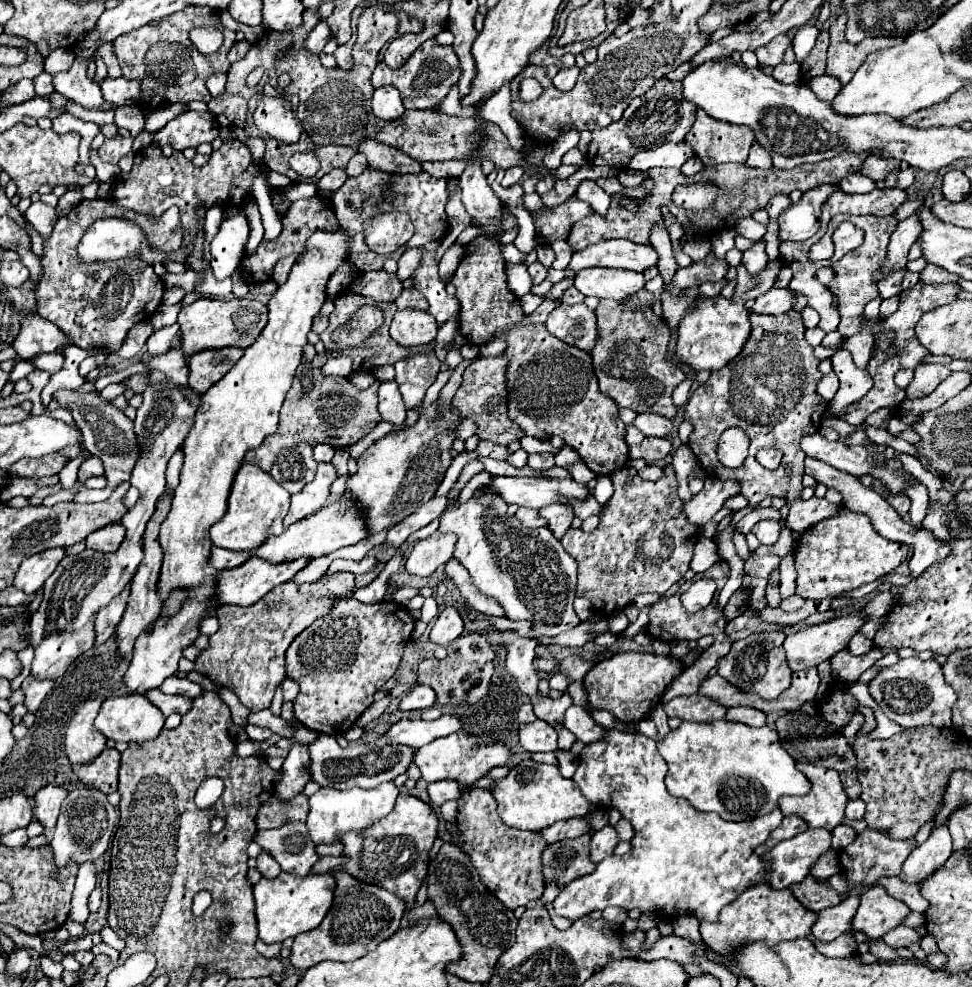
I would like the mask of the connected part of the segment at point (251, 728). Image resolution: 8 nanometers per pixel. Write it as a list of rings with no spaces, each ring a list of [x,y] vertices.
[[[247,725],[245,727],[245,731],[247,731],[247,735],[249,735],[249,739],[251,741],[267,741],[273,733],[269,731],[269,729],[263,729],[263,727],[255,727],[255,725]]]

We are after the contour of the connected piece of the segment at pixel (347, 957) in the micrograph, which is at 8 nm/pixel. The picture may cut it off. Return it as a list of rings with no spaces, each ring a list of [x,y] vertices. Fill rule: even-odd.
[[[335,873],[335,879],[337,879],[335,901],[323,923],[313,931],[295,937],[289,957],[291,967],[295,969],[305,971],[321,961],[343,961],[343,963],[355,961],[373,951],[381,941],[385,941],[399,929],[399,919],[405,909],[403,899],[395,897],[393,893],[381,887],[355,881],[347,873]]]

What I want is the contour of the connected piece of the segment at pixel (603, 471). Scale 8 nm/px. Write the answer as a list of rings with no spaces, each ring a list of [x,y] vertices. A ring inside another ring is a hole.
[[[477,237],[471,245],[475,251],[461,259],[451,279],[457,287],[461,305],[459,331],[469,343],[481,345],[483,341],[491,341],[495,331],[505,329],[501,339],[509,343],[505,351],[509,357],[509,419],[531,437],[563,437],[597,475],[611,475],[615,469],[623,469],[629,461],[625,425],[617,415],[615,401],[599,391],[591,355],[559,341],[545,329],[545,325],[523,325],[521,321],[525,319],[525,313],[519,299],[507,289],[505,261],[499,251],[501,243],[491,237]]]

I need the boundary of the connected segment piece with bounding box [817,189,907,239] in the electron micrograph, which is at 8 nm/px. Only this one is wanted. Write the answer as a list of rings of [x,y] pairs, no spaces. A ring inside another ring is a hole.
[[[873,189],[865,195],[847,195],[835,191],[825,203],[821,211],[821,227],[817,239],[825,233],[827,223],[837,213],[851,213],[851,215],[877,215],[887,217],[907,199],[907,191],[903,189]]]

